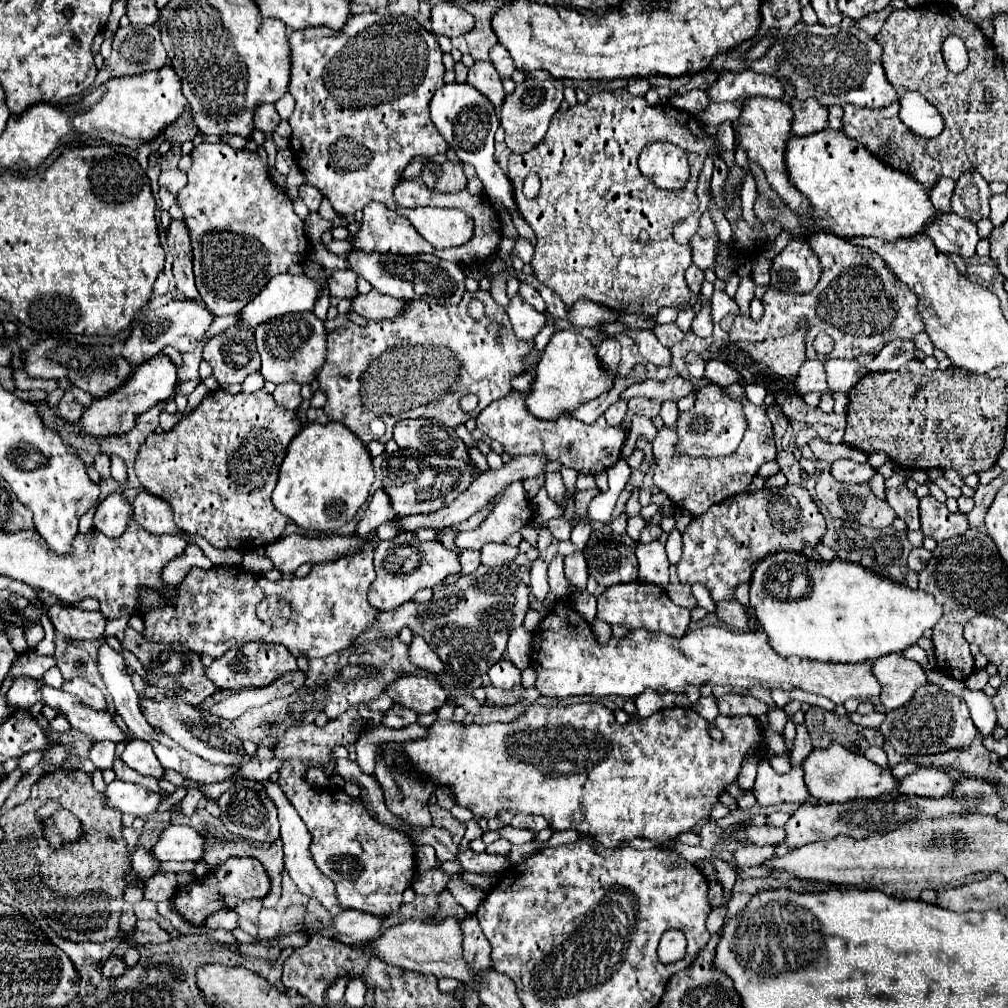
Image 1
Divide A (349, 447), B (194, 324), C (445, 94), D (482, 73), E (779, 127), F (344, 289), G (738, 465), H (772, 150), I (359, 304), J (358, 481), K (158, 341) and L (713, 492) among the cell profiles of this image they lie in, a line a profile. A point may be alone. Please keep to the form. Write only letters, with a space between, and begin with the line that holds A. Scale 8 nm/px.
A J
B K
C
D
E H
F
G L
I

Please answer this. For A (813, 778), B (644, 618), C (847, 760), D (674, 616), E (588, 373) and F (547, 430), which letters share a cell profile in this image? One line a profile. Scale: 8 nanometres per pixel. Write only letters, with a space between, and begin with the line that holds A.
A C
B D
E
F

